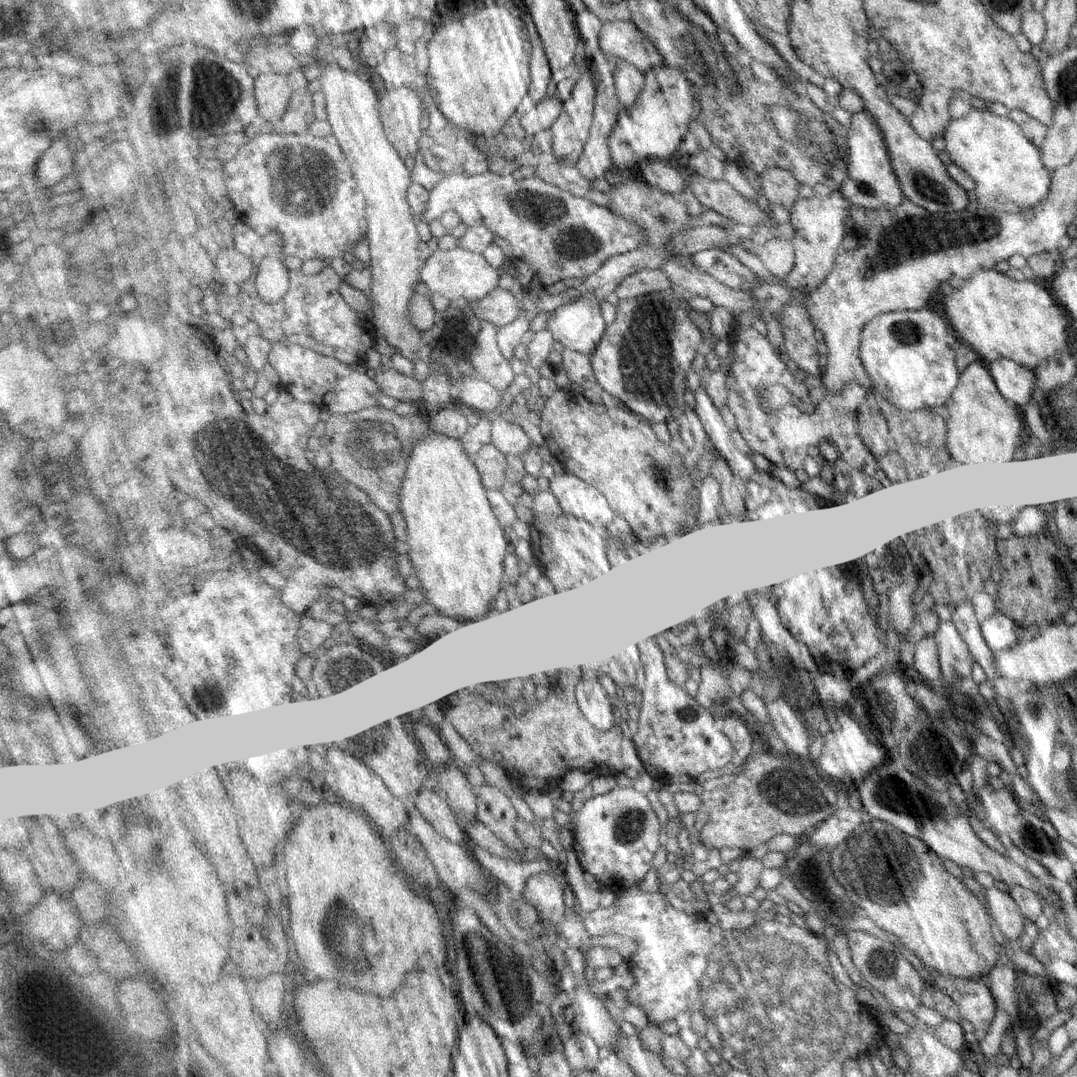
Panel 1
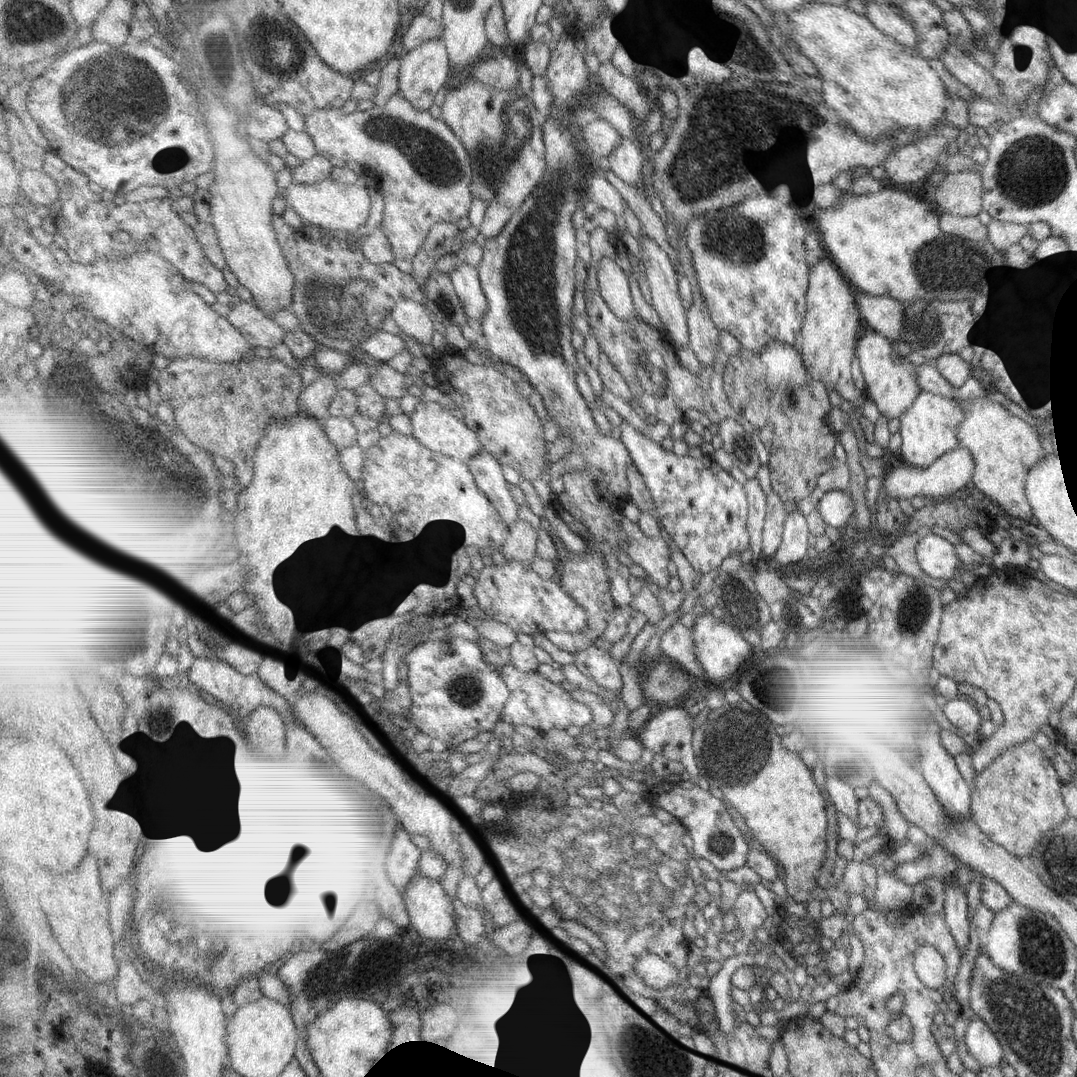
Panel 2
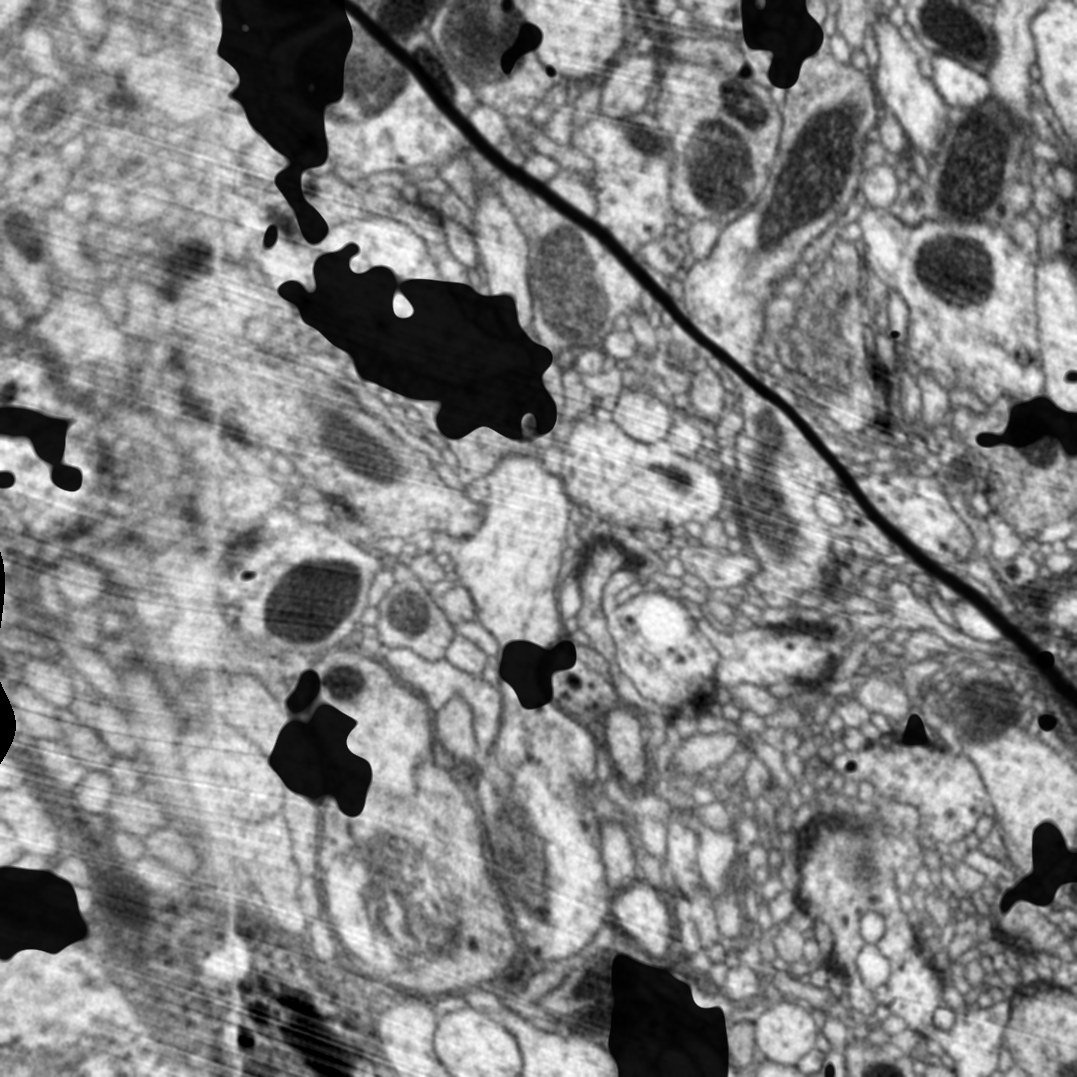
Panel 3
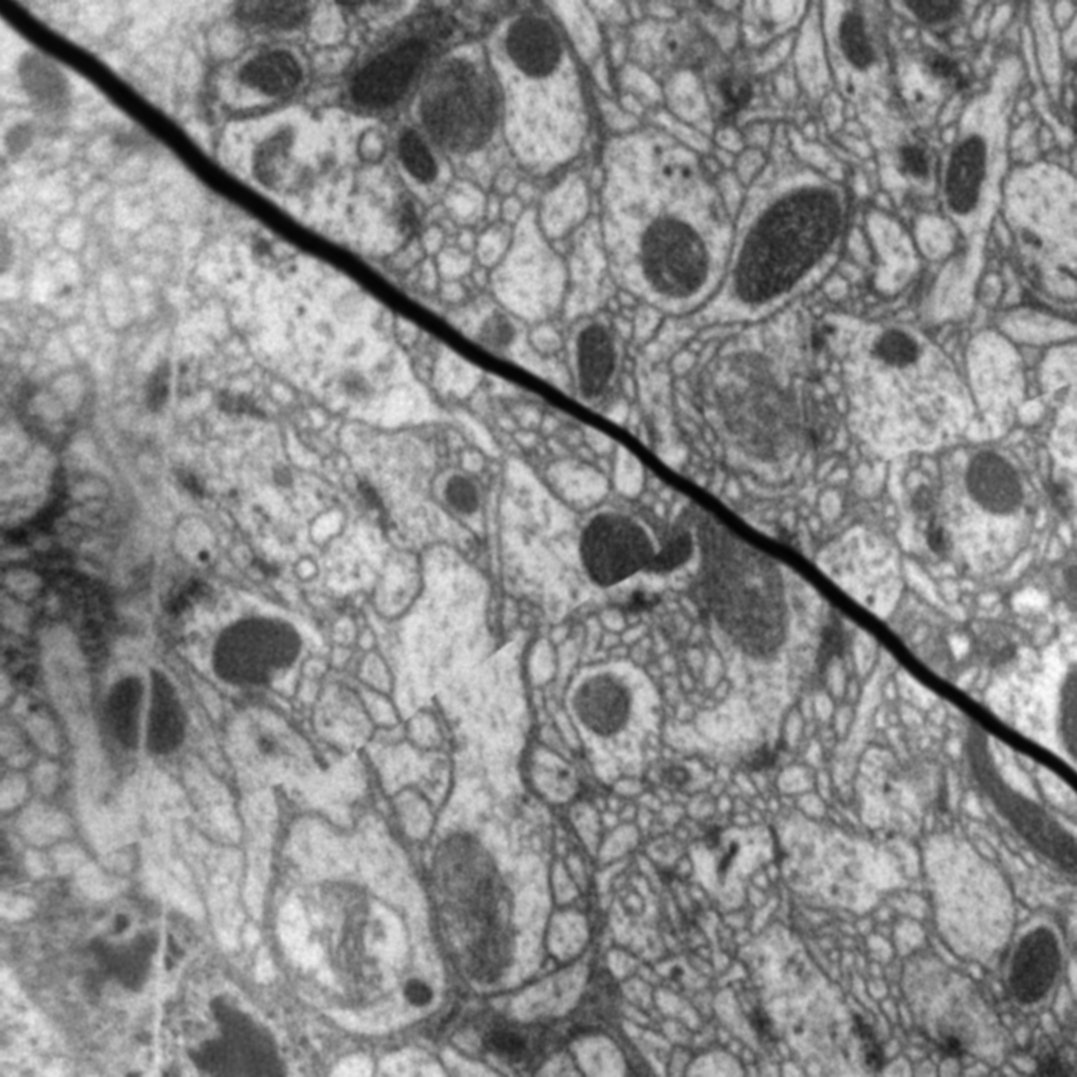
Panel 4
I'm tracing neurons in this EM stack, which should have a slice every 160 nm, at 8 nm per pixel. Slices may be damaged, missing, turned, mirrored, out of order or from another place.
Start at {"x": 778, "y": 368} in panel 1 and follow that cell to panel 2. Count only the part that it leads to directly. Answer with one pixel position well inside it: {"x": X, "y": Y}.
{"x": 655, "y": 375}

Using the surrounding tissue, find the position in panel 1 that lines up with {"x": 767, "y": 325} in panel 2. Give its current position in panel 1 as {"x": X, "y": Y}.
{"x": 915, "y": 398}

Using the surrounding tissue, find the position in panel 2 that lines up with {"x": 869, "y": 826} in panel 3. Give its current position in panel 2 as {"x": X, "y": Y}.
{"x": 644, "y": 849}

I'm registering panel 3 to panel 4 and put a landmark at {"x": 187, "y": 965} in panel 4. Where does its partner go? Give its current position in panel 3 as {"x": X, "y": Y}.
{"x": 258, "y": 941}

